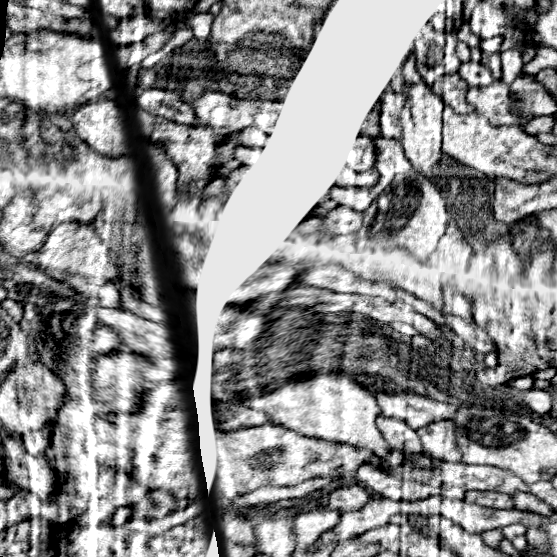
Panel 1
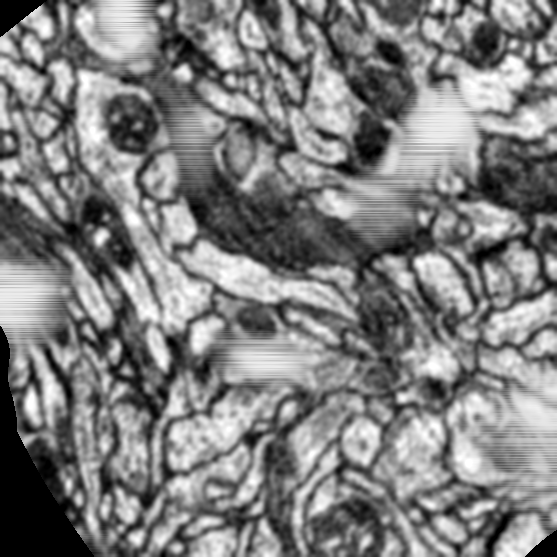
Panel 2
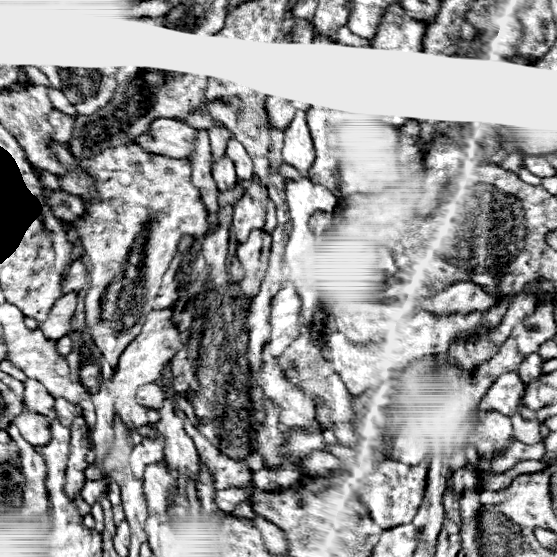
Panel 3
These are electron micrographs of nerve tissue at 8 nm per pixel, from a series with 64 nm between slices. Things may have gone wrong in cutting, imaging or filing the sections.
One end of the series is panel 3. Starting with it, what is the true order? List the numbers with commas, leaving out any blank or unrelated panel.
3, 1, 2

